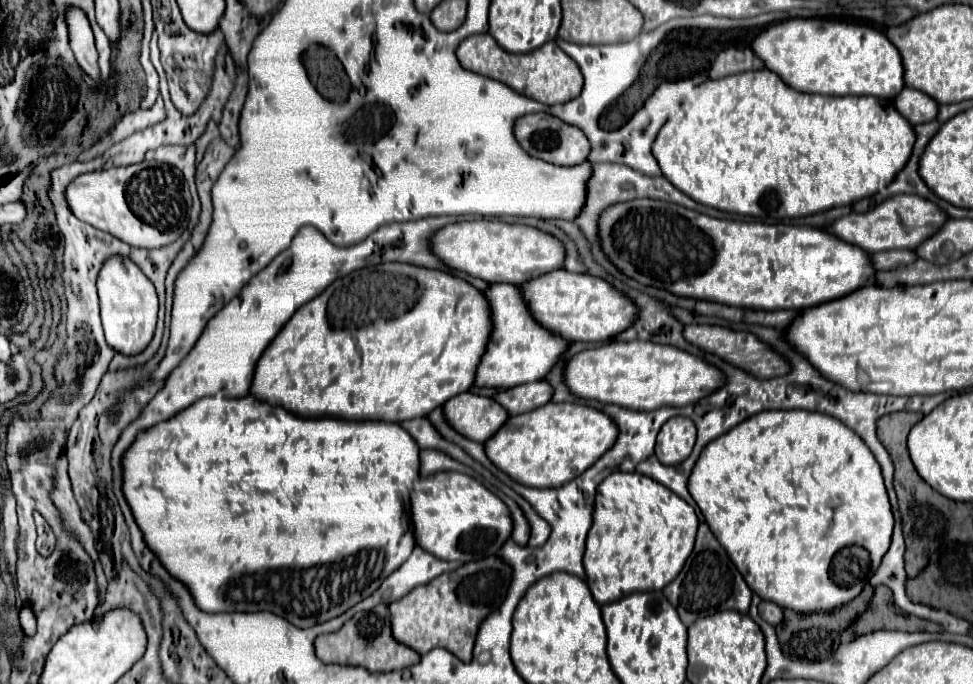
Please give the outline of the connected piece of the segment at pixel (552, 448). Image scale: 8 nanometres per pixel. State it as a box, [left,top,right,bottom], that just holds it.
[484,402,616,488]

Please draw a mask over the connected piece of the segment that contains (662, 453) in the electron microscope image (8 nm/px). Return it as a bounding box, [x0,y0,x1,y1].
[656,416,696,466]

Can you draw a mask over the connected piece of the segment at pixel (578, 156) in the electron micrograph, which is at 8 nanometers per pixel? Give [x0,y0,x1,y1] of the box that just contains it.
[514,112,590,166]

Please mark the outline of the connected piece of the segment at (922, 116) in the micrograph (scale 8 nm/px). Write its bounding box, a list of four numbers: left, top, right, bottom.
[894,88,938,126]

